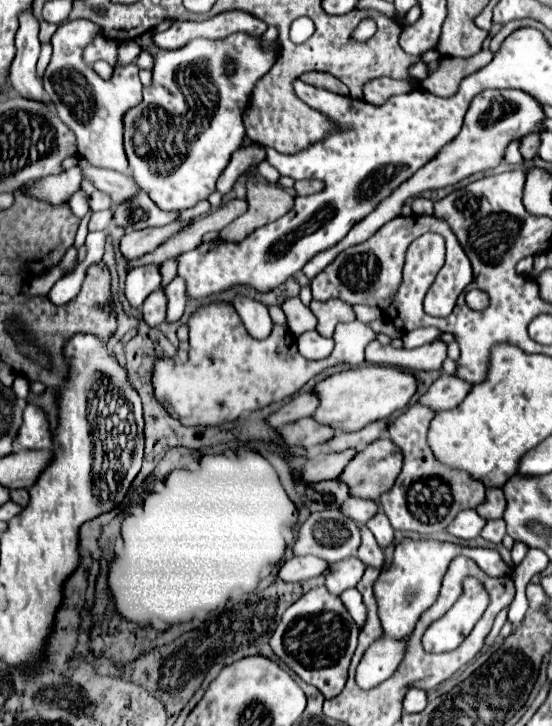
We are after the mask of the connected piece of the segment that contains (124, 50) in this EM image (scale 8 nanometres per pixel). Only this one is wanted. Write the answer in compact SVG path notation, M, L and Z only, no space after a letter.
M124 42L124 44L118 48L118 66L132 64L138 54L140 54L140 46L138 46L136 42Z

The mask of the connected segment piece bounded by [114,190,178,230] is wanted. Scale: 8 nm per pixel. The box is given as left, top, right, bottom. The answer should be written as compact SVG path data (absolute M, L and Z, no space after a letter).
M140 190L140 196L128 204L114 206L114 222L120 228L142 230L148 226L166 226L178 218L178 212L164 212Z

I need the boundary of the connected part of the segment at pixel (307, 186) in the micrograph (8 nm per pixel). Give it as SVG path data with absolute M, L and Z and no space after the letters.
M302 180L300 184L298 184L298 196L310 196L310 194L318 194L318 192L322 192L322 188L324 188L324 182L318 182L318 180Z

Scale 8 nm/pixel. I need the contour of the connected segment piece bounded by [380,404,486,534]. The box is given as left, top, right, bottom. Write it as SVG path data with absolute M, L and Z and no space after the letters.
M414 404L404 414L400 414L388 428L390 438L404 452L404 468L402 468L394 488L380 498L382 512L388 516L394 530L418 532L418 534L444 532L460 510L476 508L486 498L486 486L480 480L472 478L464 470L454 470L454 468L442 464L434 456L434 452L428 444L428 428L430 428L430 422L434 420L434 416L436 416L436 412L432 408Z

